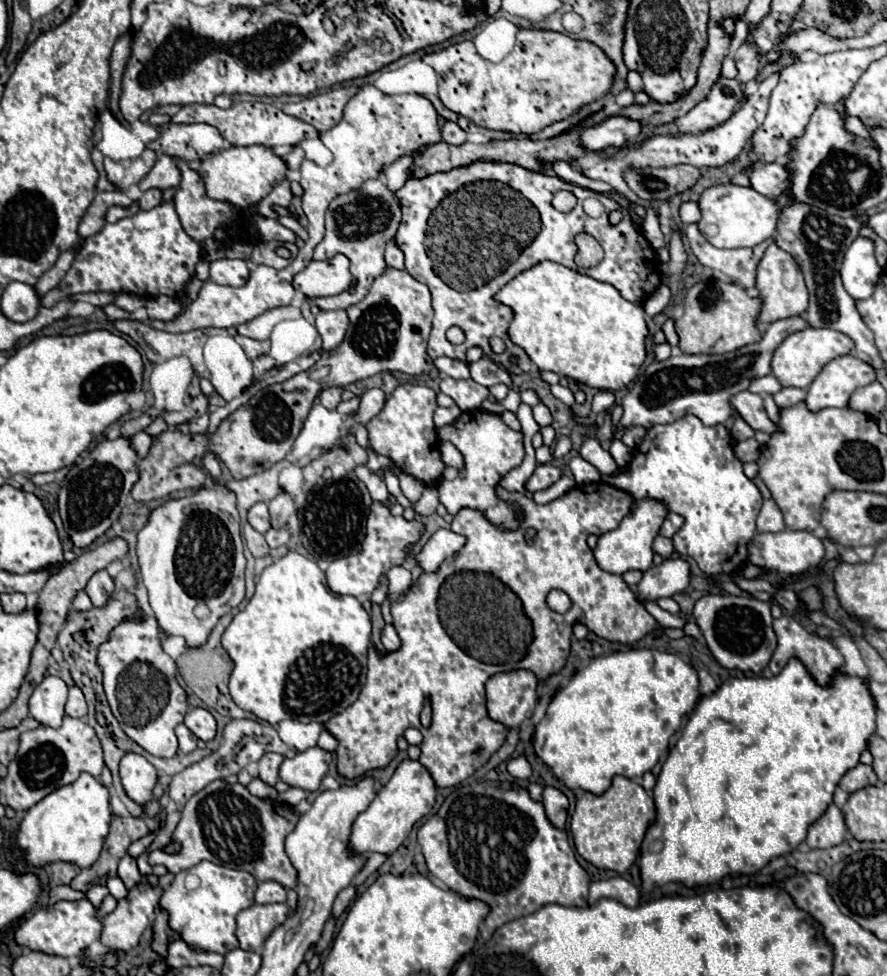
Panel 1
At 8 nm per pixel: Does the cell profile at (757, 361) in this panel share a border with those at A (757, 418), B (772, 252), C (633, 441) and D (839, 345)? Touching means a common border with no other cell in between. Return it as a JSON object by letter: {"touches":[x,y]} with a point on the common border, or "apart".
{"A":{"touches":[734,396]},"B":{"touches":[782,318]},"C":{"touches":[632,425]},"D":{"touches":[779,345]}}

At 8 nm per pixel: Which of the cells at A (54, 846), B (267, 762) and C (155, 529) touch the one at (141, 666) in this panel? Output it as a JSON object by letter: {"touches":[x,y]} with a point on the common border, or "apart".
{"A":"apart","B":"apart","C":{"touches":[156,620]}}

